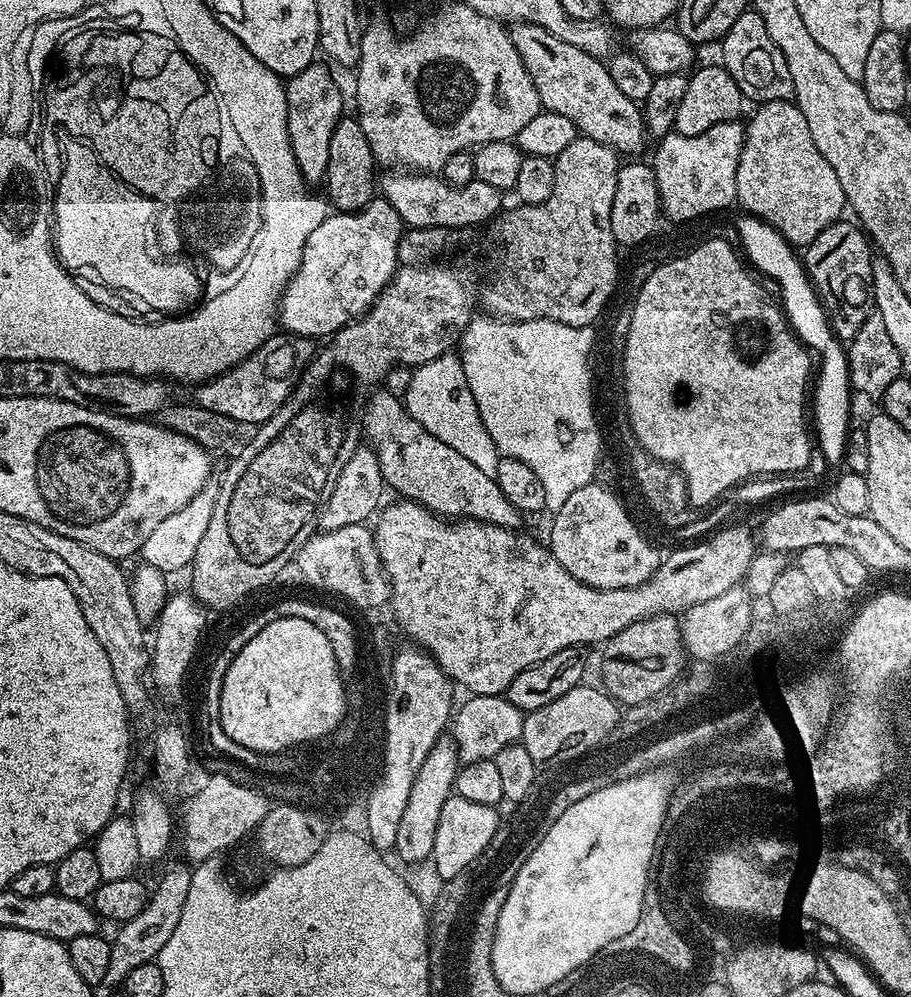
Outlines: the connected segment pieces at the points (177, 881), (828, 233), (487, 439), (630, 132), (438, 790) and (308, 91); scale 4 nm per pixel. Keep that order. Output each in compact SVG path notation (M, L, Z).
M187 863L184 864L174 865L157 882L156 888L154 884L148 904L142 910L142 914L130 918L130 922L121 924L115 929L114 944L116 949L112 953L113 973L124 974L133 964L146 964L155 961L160 955L162 946L166 946L166 942L170 942L170 934L174 934L174 930L178 926L178 918L182 918L182 906L186 906L186 894L190 894L192 868Z
M839 220L831 224L830 227L820 233L814 242L803 249L804 256L802 252L802 263L813 283L813 287L816 288L821 297L832 331L837 339L842 342L852 340L854 335L858 334L859 327L868 317L872 300L872 261L874 259L872 246L865 231L853 221L850 221L851 223L846 221Z
M455 351L442 354L430 362L413 367L410 384L402 397L404 409L422 425L434 438L446 442L462 458L470 458L482 474L495 477L502 454L496 449L482 418L478 402L466 378L461 357Z
M530 22L513 23L508 33L538 90L541 109L563 114L574 122L581 137L604 143L620 154L636 152L643 146L646 123L641 105L626 98L626 94L614 86L614 78L601 57L586 54L586 50L562 42L562 38L550 34L550 30Z
M441 738L426 754L426 762L418 770L414 778L414 786L410 788L410 798L406 802L406 810L402 810L402 822L398 826L395 855L398 854L408 864L420 864L431 857L434 850L434 834L438 834L438 818L442 818L442 806L446 806L449 796L456 787L456 773L460 771L462 761L455 739Z
M313 64L287 81L286 102L288 103L288 133L290 146L294 150L296 165L305 181L323 181L328 175L330 162L330 134L334 126L345 115L344 100L340 97L340 88L332 81L332 76L320 65Z

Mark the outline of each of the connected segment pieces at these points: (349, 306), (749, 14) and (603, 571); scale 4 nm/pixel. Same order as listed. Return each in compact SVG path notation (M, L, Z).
M373 198L358 212L336 212L329 214L324 221L306 238L302 258L295 276L282 289L278 301L278 320L285 333L294 336L331 337L339 333L347 324L361 319L384 292L384 287L396 274L399 258L399 240L406 225L400 219L398 210L383 198Z
M745 10L730 26L730 30L719 41L722 66L738 82L738 90L745 101L756 100L757 105L769 104L775 100L792 100L792 83L790 70L786 67L786 58L782 58L782 50L774 46L774 38L770 38L770 30L766 30L766 22L754 10Z
M593 482L586 486L582 486L582 490L574 490L574 494L570 494L570 498L566 498L566 502L562 502L562 506L555 509L553 516L556 517L552 520L552 544L550 543L552 556L558 558L558 562L562 562L562 566L566 566L566 570L570 570L570 574L574 574L574 578L578 578L584 584L589 584L595 588L633 588L651 578L662 563L661 553L656 553L655 546L640 533L639 526L632 521L631 514L624 509L623 502L620 501L610 489L603 488L599 482Z

